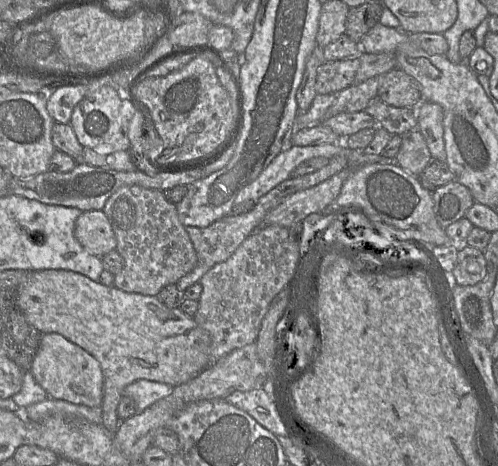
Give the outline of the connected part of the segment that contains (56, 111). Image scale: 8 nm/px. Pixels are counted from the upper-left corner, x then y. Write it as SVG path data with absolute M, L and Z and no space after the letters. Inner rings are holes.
M87 84L63 86L47 94L47 111L55 122L68 124L75 106L88 92Z

